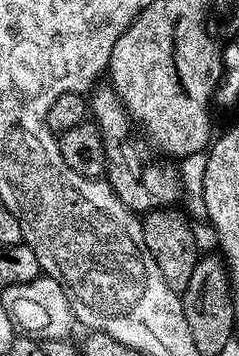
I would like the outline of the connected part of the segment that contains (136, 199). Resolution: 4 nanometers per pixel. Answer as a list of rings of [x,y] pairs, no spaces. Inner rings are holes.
[[[100,84],[91,91],[90,118],[102,132],[104,151],[108,157],[106,180],[112,185],[122,204],[126,204],[134,212],[147,212],[172,208],[177,205],[176,201],[181,201],[182,187],[177,163],[172,160],[144,163],[144,154],[140,151],[139,144],[132,139],[134,123],[111,85]]]

